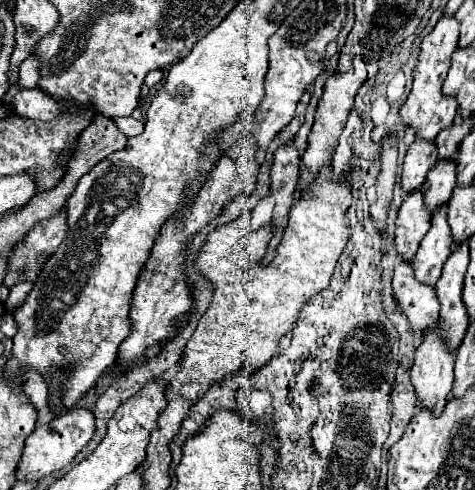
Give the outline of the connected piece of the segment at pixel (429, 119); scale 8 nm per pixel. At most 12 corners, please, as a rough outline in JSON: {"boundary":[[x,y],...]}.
{"boundary":[[442,17],[422,39],[400,119],[434,143],[456,117],[442,99],[458,21]]}

